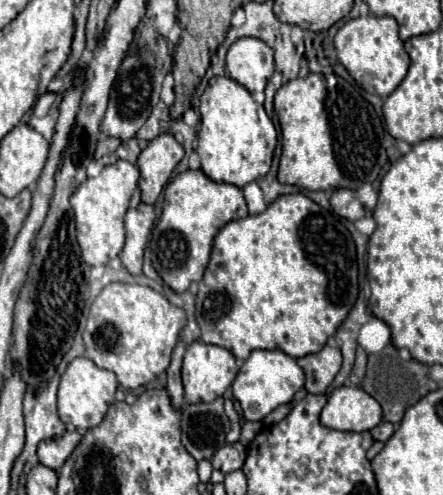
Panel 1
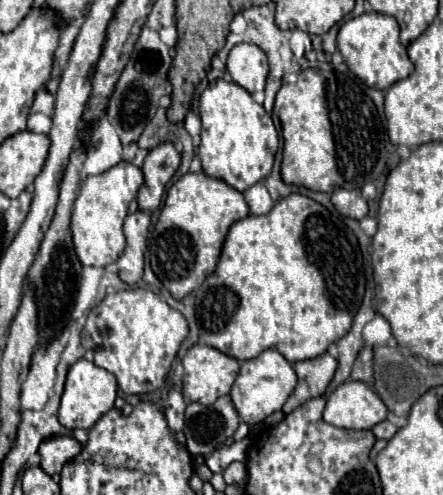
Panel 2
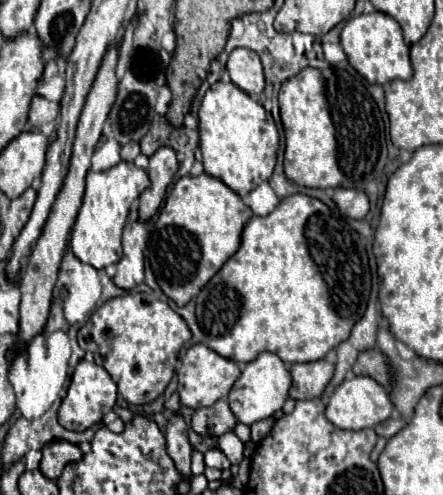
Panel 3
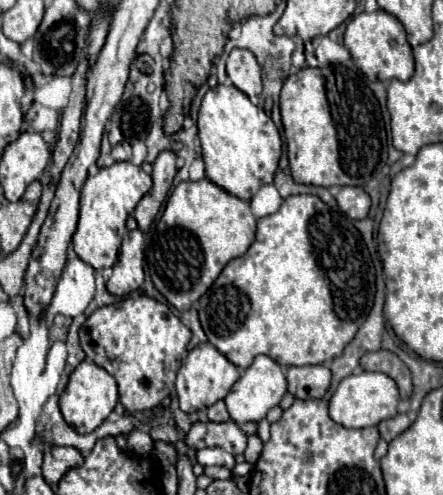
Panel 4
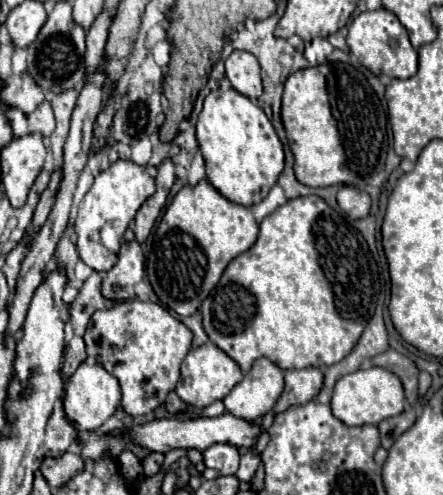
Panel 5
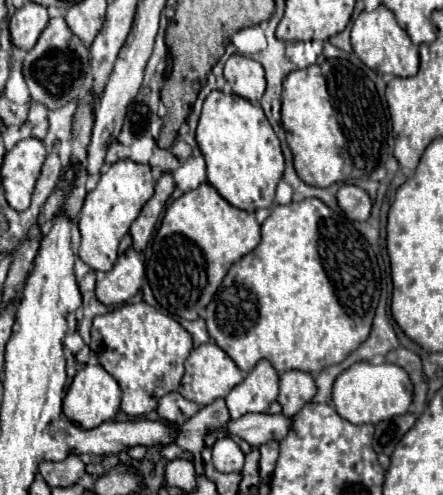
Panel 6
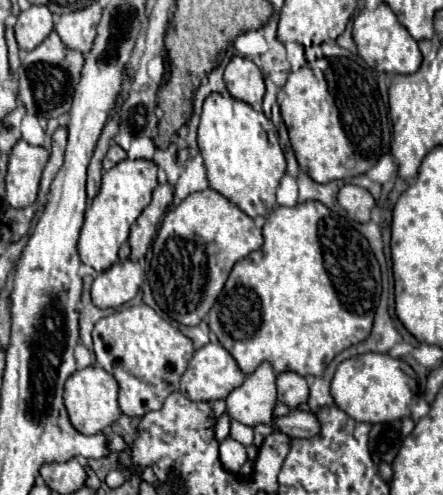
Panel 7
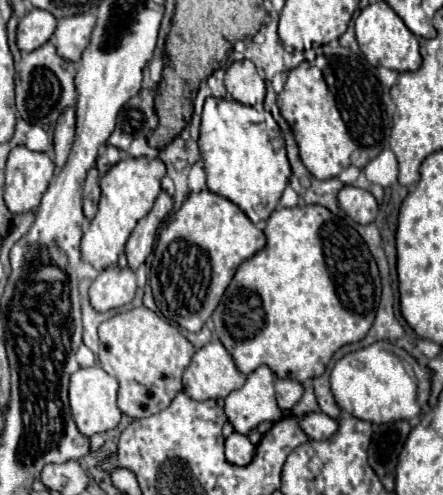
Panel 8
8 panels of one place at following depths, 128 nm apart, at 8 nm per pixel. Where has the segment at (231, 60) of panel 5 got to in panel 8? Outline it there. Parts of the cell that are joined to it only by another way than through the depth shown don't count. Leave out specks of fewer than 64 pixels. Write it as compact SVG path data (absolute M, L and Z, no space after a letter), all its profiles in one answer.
M250 60L234 62L226 70L226 90L236 102L256 108L262 106L266 92L264 78L258 74L256 66Z

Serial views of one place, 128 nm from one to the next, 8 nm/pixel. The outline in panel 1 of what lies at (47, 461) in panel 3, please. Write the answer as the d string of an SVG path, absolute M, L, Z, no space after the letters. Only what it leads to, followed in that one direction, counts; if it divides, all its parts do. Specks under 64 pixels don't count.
M66 430L62 436L52 438L52 440L44 440L38 444L38 458L40 464L52 468L52 470L60 470L62 464L66 462L66 458L72 454L72 450L76 448L76 444L80 444L82 436L76 430Z

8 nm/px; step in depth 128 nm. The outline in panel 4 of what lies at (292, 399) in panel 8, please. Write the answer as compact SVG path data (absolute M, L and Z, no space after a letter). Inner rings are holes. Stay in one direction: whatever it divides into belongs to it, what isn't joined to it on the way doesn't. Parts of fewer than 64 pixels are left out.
M326 364L318 366L290 366L286 370L288 392L300 400L322 398L330 386L332 372ZM254 434L254 436L248 438L248 448L246 448L246 452L244 452L246 462L254 466L256 460L258 460L258 456L260 456L260 452L262 452L262 440Z

